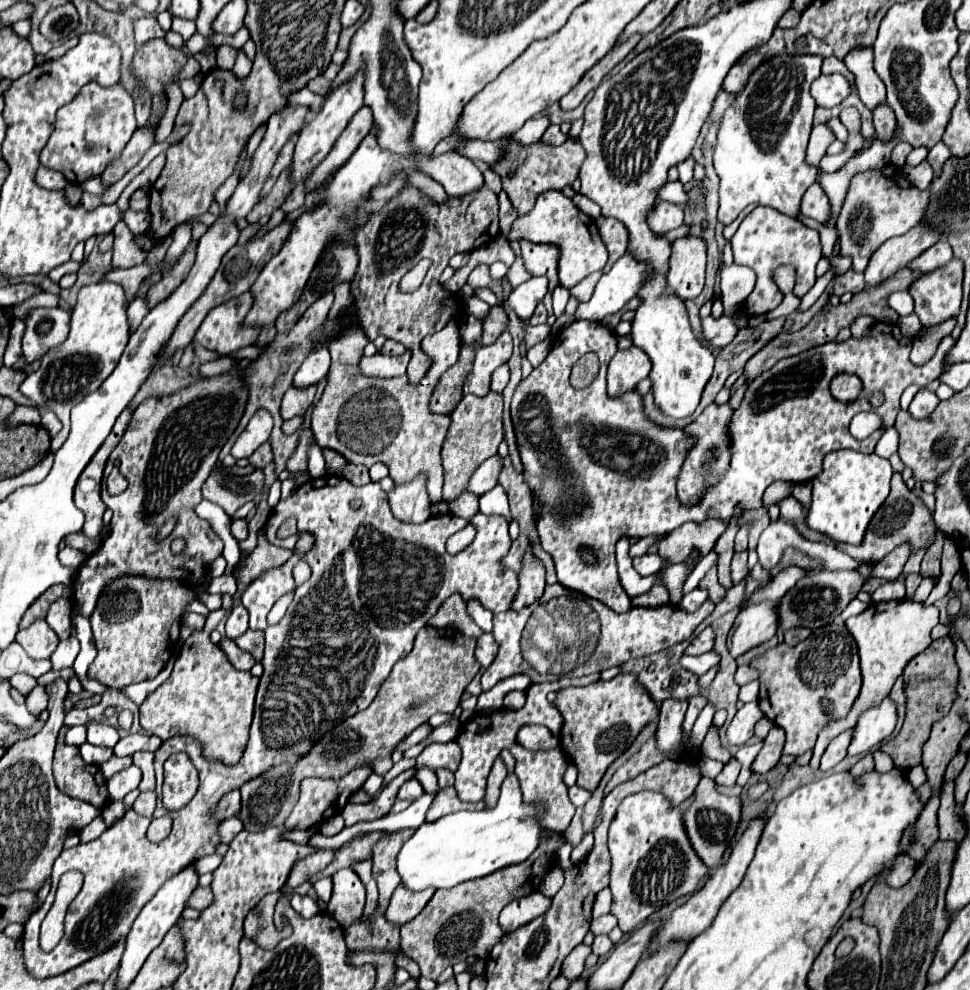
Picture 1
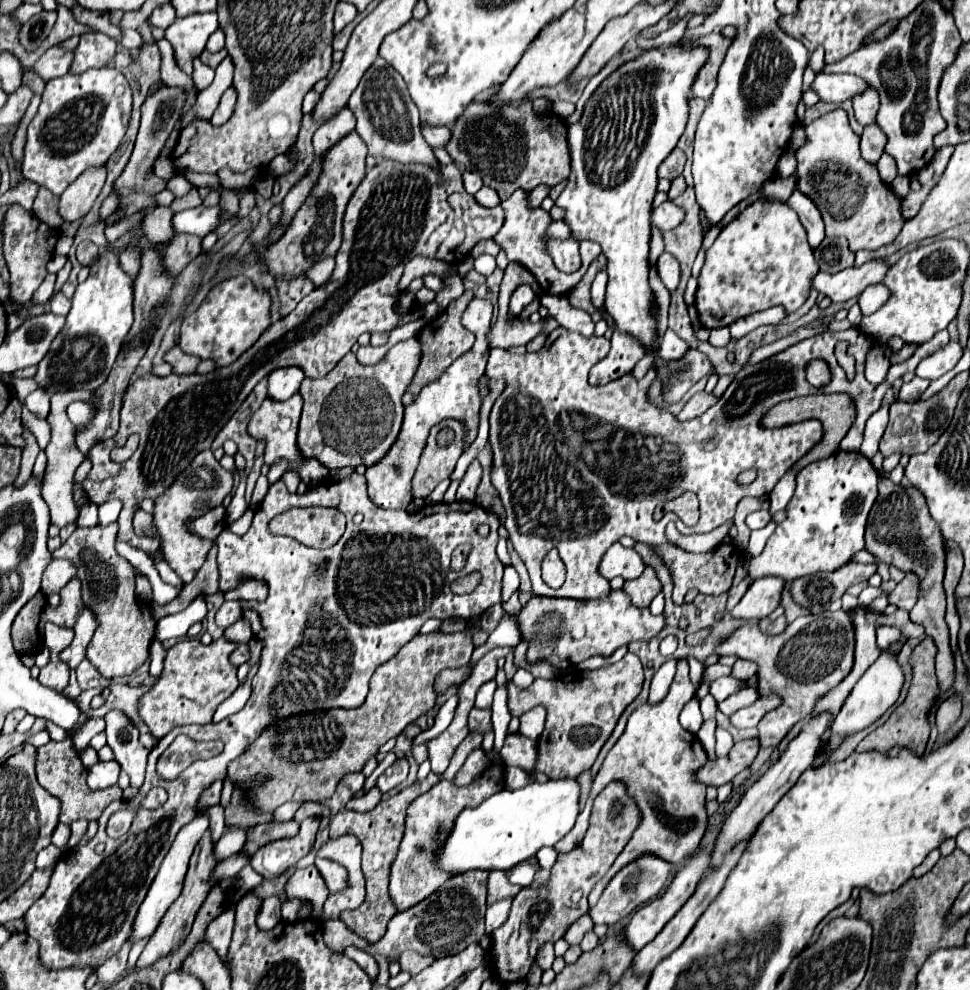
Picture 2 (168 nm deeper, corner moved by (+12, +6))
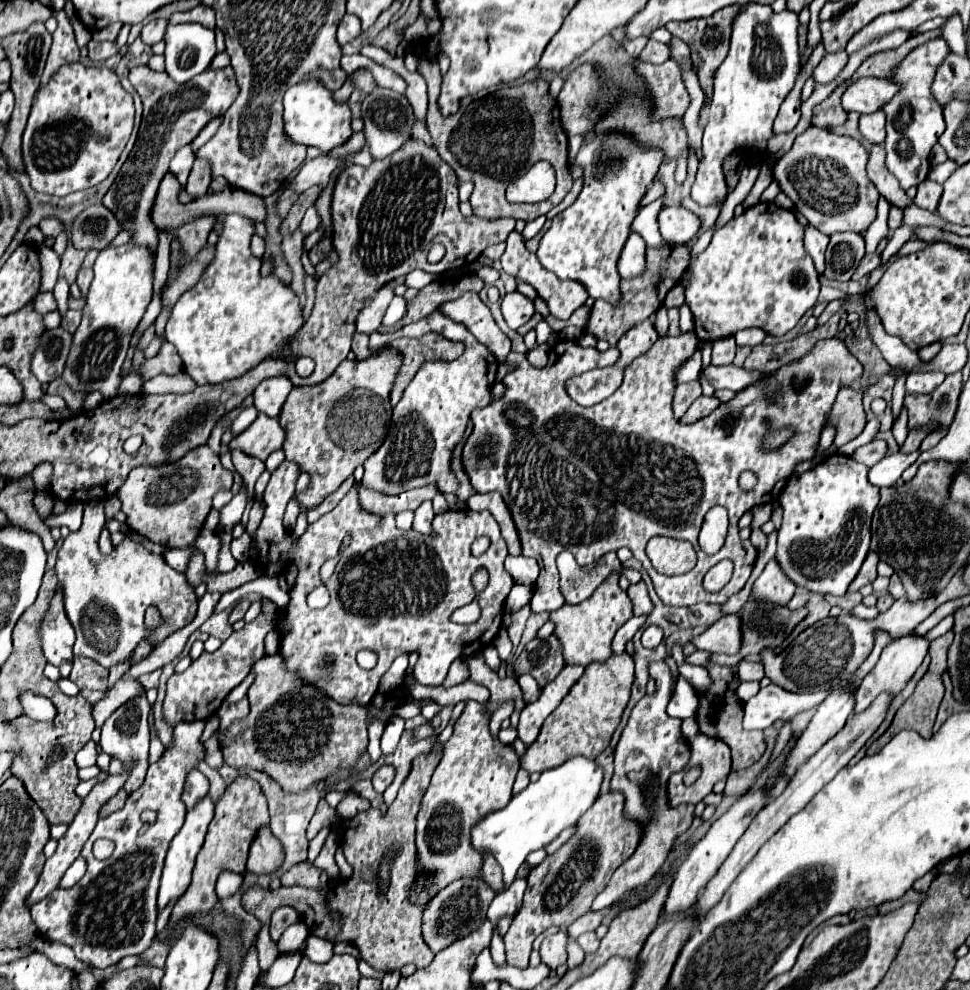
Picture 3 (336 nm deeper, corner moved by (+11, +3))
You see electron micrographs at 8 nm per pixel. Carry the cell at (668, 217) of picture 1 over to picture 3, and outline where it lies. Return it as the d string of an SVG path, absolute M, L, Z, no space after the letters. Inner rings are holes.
M669 206L659 212L659 230L667 244L687 242L697 234L699 226L699 218L683 206Z

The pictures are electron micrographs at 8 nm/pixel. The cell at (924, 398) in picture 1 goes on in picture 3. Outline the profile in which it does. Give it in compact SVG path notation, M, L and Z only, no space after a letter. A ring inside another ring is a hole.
M909 374L907 376L907 392L909 394L929 394L933 392L941 382L945 380L945 374Z

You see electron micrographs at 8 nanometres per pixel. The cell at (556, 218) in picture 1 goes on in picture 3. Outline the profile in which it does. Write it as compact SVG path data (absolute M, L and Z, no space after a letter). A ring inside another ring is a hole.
M513 230L513 232L509 234L509 238L507 238L507 250L505 250L505 254L501 256L501 266L503 266L503 270L505 270L507 274L511 274L511 276L515 276L515 278L531 284L531 286L537 290L537 294L547 302L549 312L551 312L555 318L567 320L567 318L573 314L573 310L577 310L579 306L583 306L585 300L589 298L589 294L585 292L585 288L581 288L581 284L577 284L575 280L557 280L557 276L553 276L553 272L545 270L545 268L541 266L541 262L537 260L537 256L531 254L531 252L525 248L525 238L523 238L523 234L517 232L517 230Z

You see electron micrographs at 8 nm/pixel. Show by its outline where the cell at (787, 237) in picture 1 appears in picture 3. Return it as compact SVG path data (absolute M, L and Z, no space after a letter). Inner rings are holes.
M759 202L719 228L705 252L691 262L691 278L685 290L685 300L691 306L695 320L695 334L703 342L727 338L751 326L763 328L773 336L783 336L809 308L815 306L817 296L819 276L813 268L813 260L809 260L803 250L803 226L791 210L785 210L775 202Z

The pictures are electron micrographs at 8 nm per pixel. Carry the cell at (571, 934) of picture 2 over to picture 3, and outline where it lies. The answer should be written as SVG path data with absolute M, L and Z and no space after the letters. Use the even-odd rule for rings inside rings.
M565 930L547 936L541 944L541 962L549 964L553 970L559 964L565 964L567 960L567 944L569 944L569 934Z

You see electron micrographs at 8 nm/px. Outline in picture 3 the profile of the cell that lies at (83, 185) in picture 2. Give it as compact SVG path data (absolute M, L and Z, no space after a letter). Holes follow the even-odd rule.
M55 216L43 218L41 224L39 224L39 228L41 228L41 232L45 236L59 236L61 232L65 232L65 224L59 218L55 218Z

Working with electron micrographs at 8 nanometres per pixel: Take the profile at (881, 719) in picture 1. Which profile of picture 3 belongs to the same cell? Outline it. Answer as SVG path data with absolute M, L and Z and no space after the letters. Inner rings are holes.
M901 636L893 644L885 646L883 652L881 652L879 662L875 664L875 668L863 678L861 686L855 690L855 710L853 710L853 714L865 712L865 708L869 708L869 704L873 704L873 700L881 692L889 692L891 698L901 694L901 690L907 686L907 682L911 680L911 676L915 674L919 664L923 662L923 658L927 654L927 648L929 648L929 642L925 638L911 638L911 636Z

